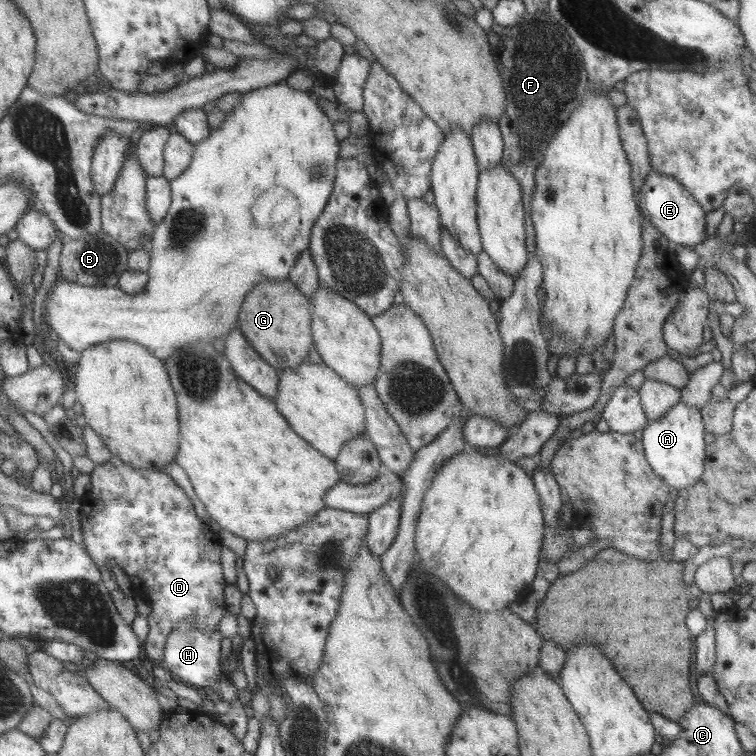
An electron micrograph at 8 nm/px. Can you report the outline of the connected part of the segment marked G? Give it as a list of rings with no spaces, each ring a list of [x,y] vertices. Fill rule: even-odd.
[[[288,279],[264,280],[253,286],[241,303],[237,327],[253,350],[277,372],[300,366],[313,347],[310,299]]]

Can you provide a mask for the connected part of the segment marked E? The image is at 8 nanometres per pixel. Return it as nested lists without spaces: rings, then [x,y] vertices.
[[[651,169],[637,191],[642,214],[648,222],[669,241],[673,247],[683,246],[692,249],[703,243],[705,234],[705,211],[697,204],[691,193],[669,175],[661,175]]]

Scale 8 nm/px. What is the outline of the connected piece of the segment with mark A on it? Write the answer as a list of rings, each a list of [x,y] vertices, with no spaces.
[[[679,400],[665,415],[648,421],[642,429],[641,444],[649,467],[665,485],[678,492],[697,482],[704,471],[705,427],[699,411]]]

